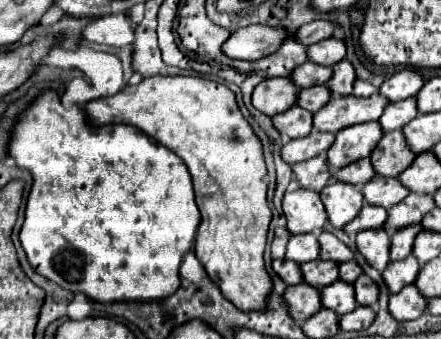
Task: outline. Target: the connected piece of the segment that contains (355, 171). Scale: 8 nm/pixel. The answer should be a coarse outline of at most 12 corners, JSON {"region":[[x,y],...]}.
{"region":[[369,158],[333,172],[333,180],[363,186],[375,176]]}

